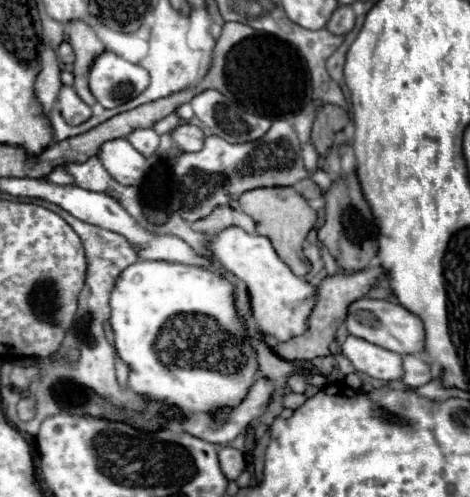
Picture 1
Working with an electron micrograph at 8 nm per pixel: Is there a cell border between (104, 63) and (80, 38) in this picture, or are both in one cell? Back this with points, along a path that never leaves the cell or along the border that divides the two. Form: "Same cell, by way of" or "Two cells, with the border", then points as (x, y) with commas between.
Two cells, with the border (97, 105), (96, 98), (92, 95), (89, 88), (89, 72), (94, 59), (105, 51)

